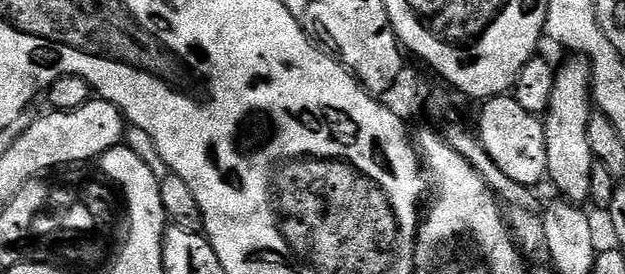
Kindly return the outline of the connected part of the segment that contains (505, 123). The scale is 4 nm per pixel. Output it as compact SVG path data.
M510 94L492 96L481 105L481 108L482 118L478 122L476 132L481 139L482 149L489 154L492 162L496 162L496 166L500 166L500 170L504 170L504 174L508 174L508 178L529 188L538 186L541 180L545 181L548 170L548 142L546 141L546 125L543 117L534 116L528 110L524 110L524 106L520 106L520 102L516 102L513 95Z

